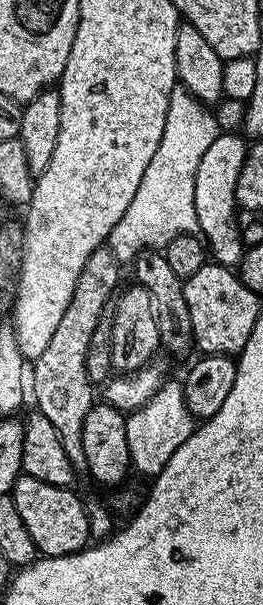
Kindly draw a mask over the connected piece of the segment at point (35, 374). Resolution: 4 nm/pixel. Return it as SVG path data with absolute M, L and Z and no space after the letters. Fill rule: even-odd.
M107 246L94 250L94 254L86 258L86 266L82 266L82 274L78 274L78 286L74 286L74 298L70 298L70 306L66 306L62 322L58 322L46 350L42 350L42 354L30 368L31 399L32 396L36 399L36 404L40 407L37 408L39 415L50 418L50 426L54 426L62 442L66 458L70 458L73 469L81 474L88 470L82 446L82 426L94 403L94 385L86 370L86 349L90 346L90 338L94 338L94 326L121 287L120 270L122 264Z

